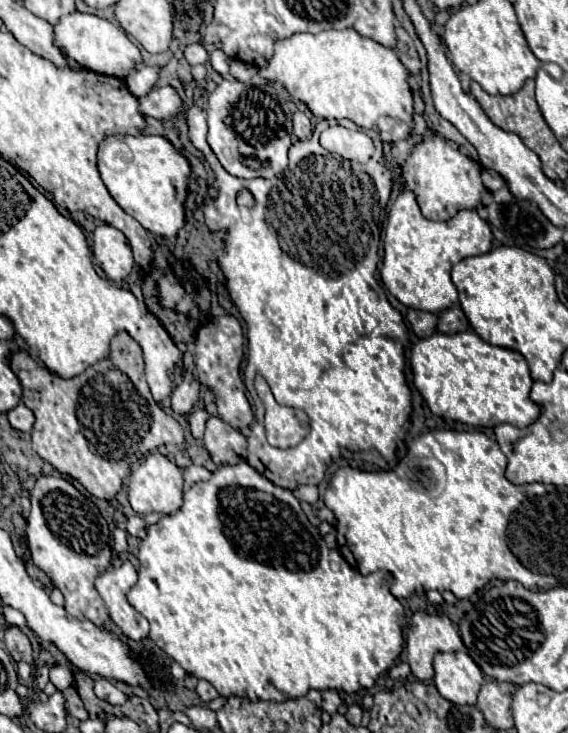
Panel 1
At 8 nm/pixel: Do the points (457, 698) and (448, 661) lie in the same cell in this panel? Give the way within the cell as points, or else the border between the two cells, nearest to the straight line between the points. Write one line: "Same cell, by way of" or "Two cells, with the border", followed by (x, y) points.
Same cell, by way of (455, 691), (457, 676)

